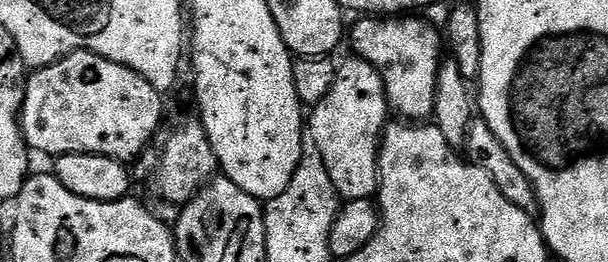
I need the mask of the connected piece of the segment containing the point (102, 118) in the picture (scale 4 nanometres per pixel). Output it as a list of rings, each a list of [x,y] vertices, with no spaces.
[[[68,53],[62,57],[60,61],[56,61],[53,65],[47,66],[45,69],[38,69],[26,80],[25,83],[25,102],[21,108],[21,130],[25,136],[25,142],[29,145],[30,150],[41,153],[50,153],[50,158],[56,159],[63,155],[71,155],[72,153],[86,153],[87,155],[103,155],[110,157],[116,161],[133,163],[140,158],[146,149],[150,148],[153,136],[158,136],[157,128],[161,125],[161,101],[162,94],[157,92],[155,87],[151,87],[151,83],[147,83],[147,79],[143,79],[143,75],[139,75],[135,71],[131,71],[127,67],[123,67],[119,63],[115,63],[111,59],[103,59],[94,53]]]

